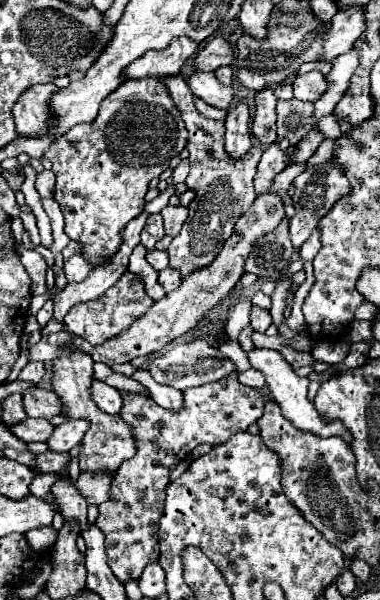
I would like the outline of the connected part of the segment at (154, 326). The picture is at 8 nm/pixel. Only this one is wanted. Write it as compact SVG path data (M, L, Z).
M268 193L258 195L256 201L250 205L250 209L236 221L234 233L224 243L224 247L222 247L220 255L214 259L214 263L210 263L204 269L198 269L196 273L190 273L190 277L186 277L178 289L174 289L172 293L168 293L162 299L154 301L154 305L142 317L138 317L130 325L130 329L124 329L122 333L118 333L116 337L108 339L102 345L90 345L82 337L78 339L76 335L65 330L50 333L50 335L44 335L34 347L30 347L26 351L28 361L49 362L56 359L56 357L67 356L70 351L65 347L66 343L70 343L76 349L88 353L94 361L106 363L108 367L112 367L116 363L128 363L134 357L150 355L150 353L160 351L162 347L166 347L176 337L180 337L180 335L188 333L190 329L194 329L198 325L198 321L204 317L204 313L208 309L212 309L222 297L226 297L226 293L236 285L236 281L244 273L244 257L248 257L248 253L252 251L252 245L256 243L256 239L260 239L264 233L270 233L280 223L280 217L284 217L282 199L278 195L268 195Z

